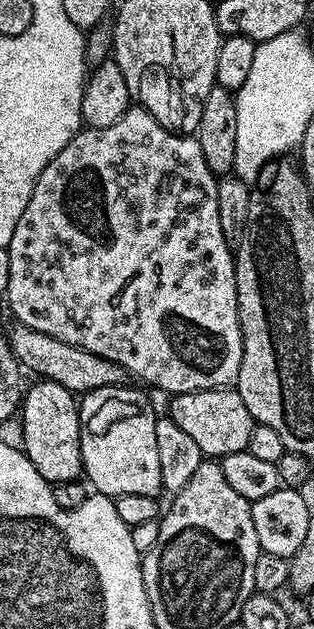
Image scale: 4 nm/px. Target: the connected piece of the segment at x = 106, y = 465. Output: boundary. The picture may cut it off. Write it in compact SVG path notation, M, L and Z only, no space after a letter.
M128 386L100 387L83 396L79 404L84 418L80 429L83 474L86 479L88 475L87 482L102 495L115 497L142 493L159 496L164 483L155 441L158 411L152 408L151 401L142 392Z

